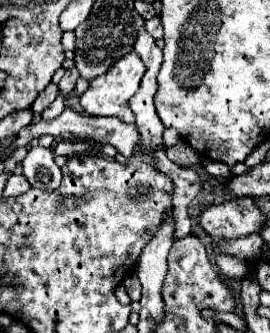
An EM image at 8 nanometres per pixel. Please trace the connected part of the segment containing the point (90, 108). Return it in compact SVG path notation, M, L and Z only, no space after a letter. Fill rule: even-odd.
M135 51L129 53L129 57L121 57L109 73L97 77L97 81L91 81L89 89L79 99L81 107L93 117L113 115L123 123L133 123L133 113L127 101L137 91L143 73L145 65L141 65Z

